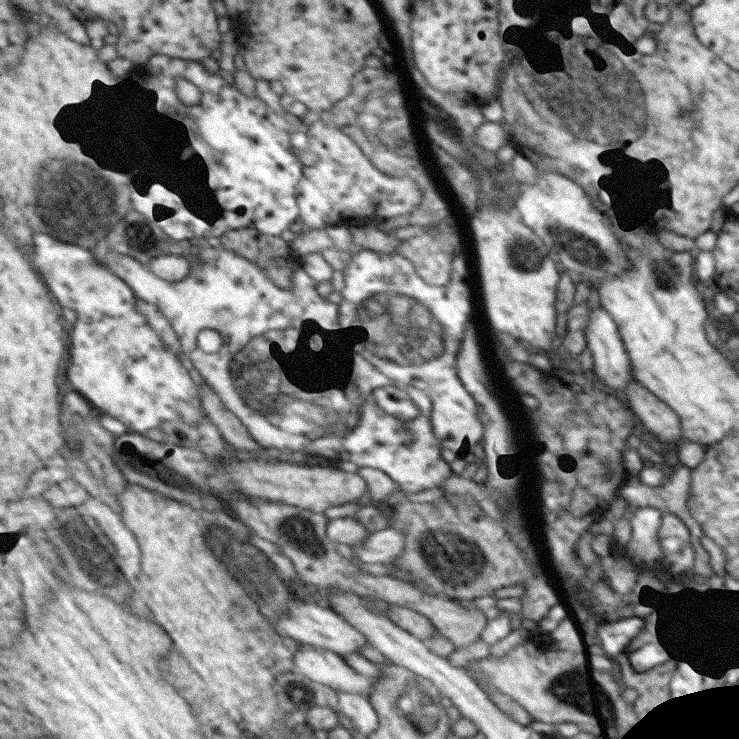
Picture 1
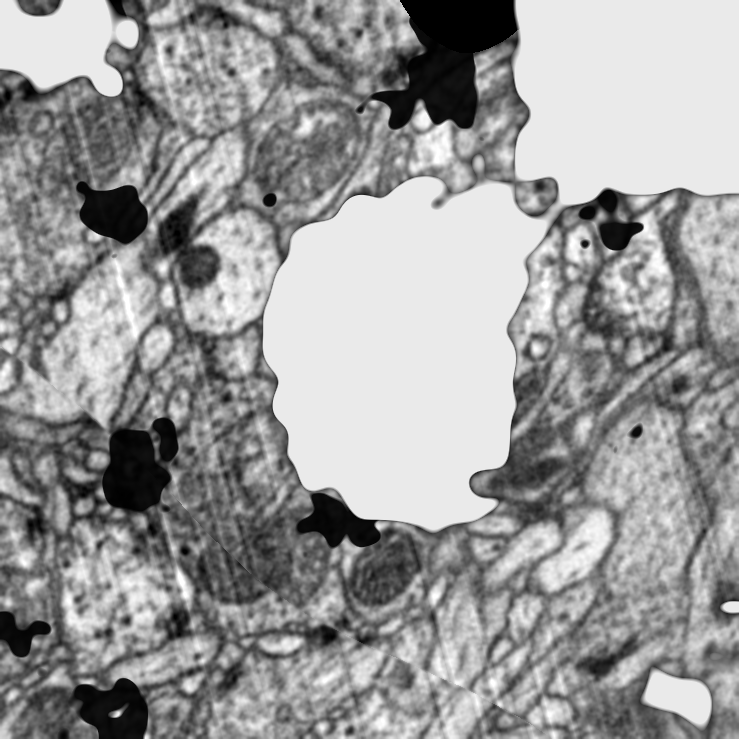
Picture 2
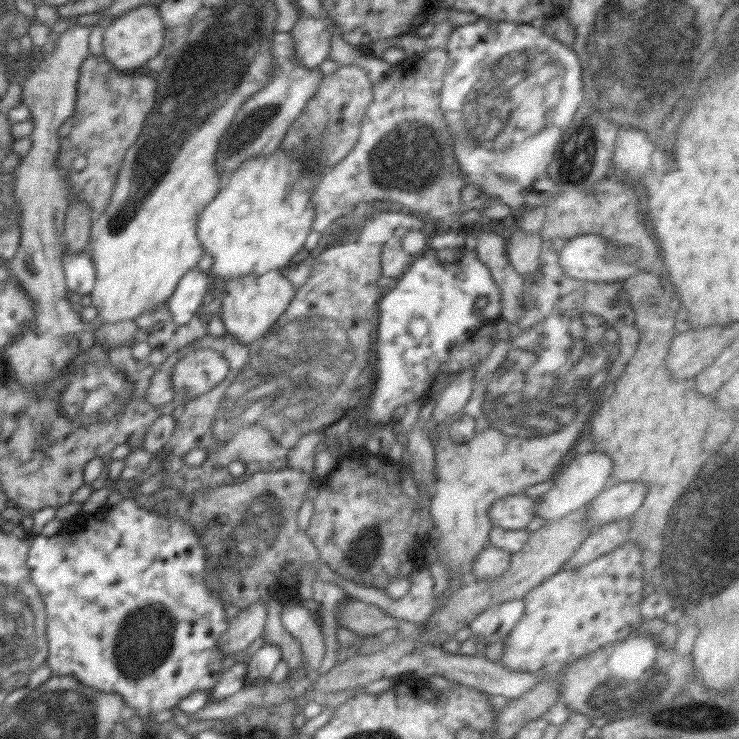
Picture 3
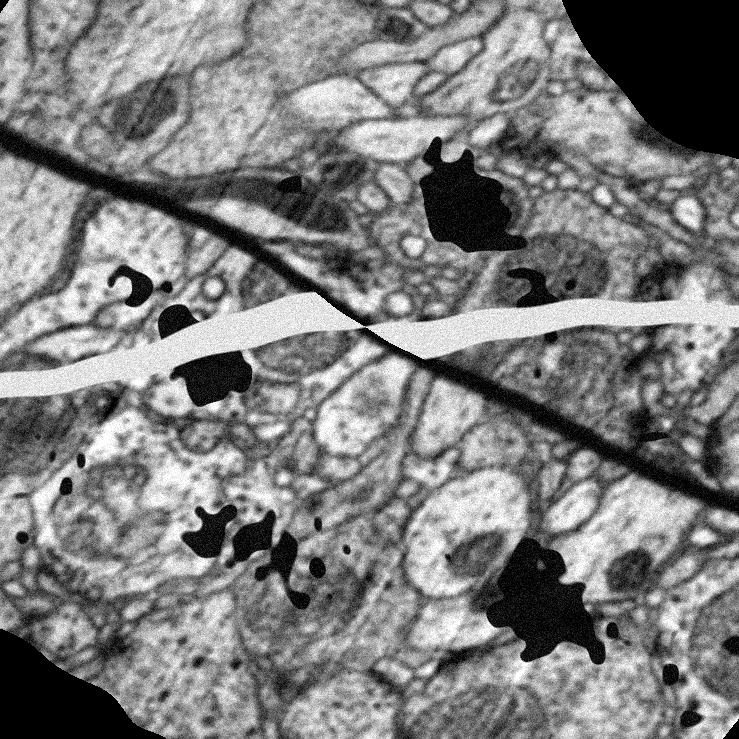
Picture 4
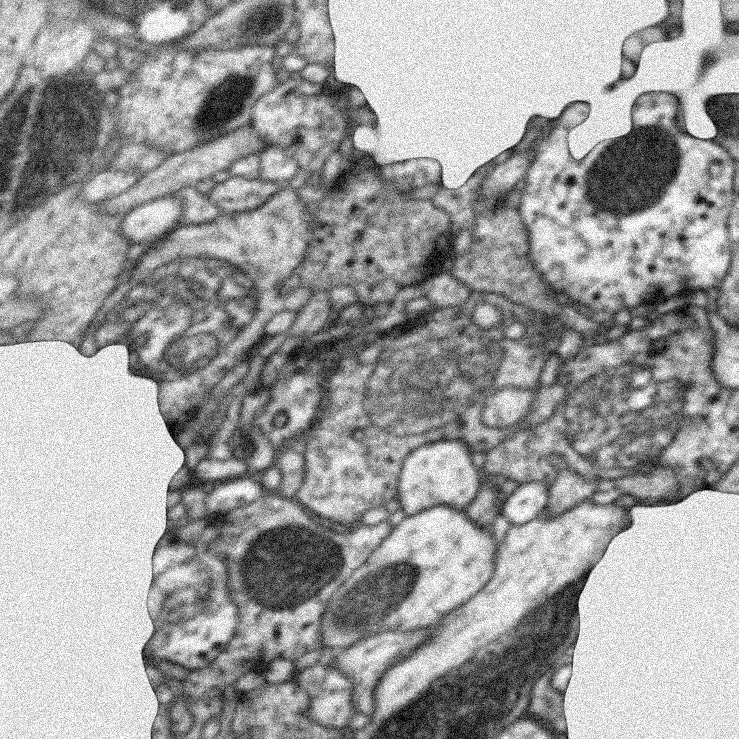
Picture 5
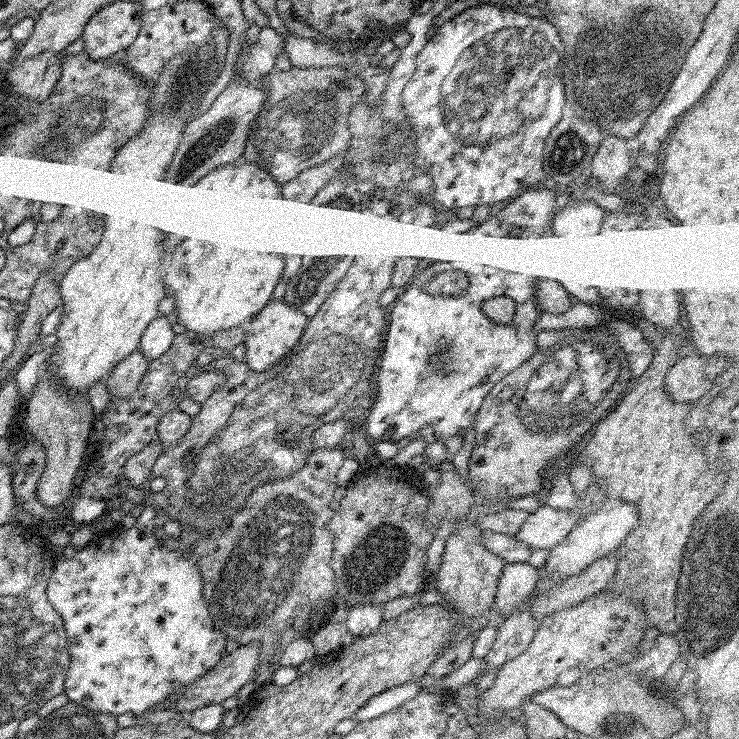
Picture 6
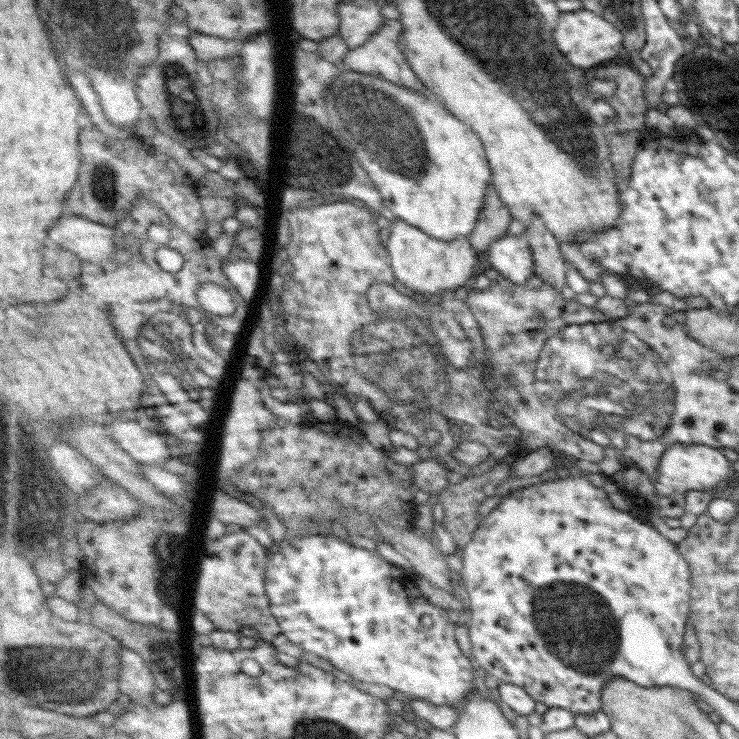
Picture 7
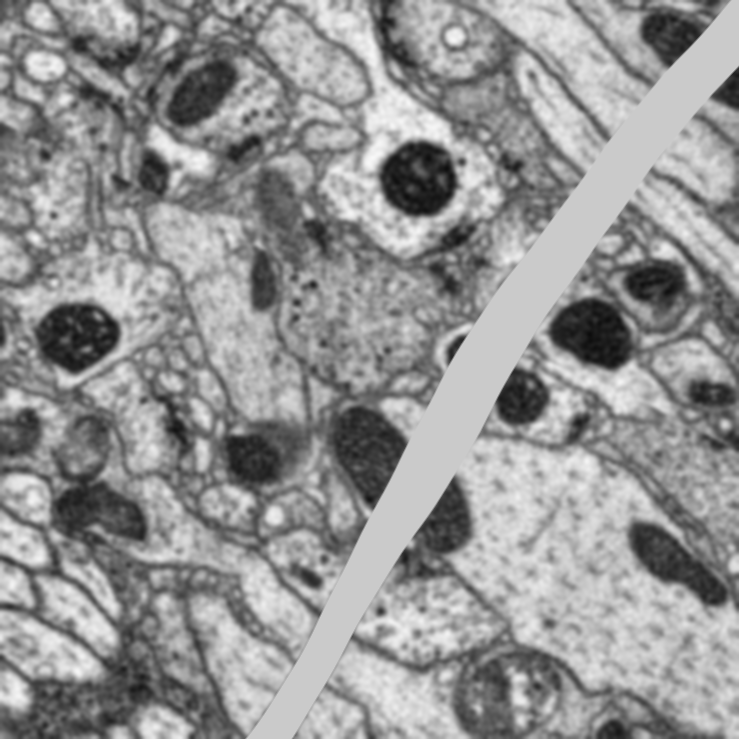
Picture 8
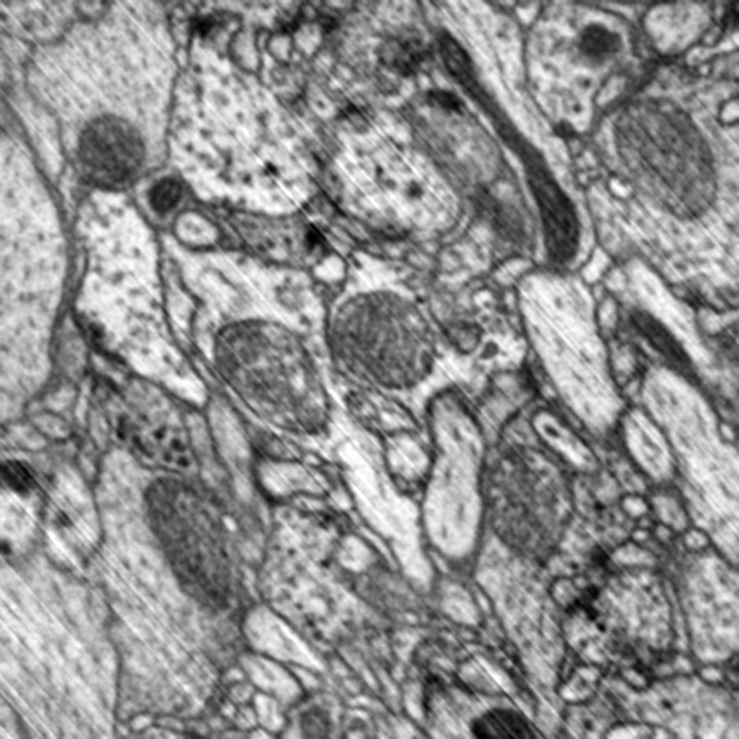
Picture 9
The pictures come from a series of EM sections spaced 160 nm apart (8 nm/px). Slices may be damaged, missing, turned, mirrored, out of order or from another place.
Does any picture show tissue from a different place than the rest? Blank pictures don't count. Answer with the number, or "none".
8

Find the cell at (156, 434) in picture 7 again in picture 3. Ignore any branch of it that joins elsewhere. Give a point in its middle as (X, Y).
(581, 480)

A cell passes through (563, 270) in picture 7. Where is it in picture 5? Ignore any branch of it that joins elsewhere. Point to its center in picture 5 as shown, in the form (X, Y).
(571, 489)

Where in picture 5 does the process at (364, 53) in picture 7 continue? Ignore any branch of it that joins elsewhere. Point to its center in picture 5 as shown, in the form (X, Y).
(366, 663)

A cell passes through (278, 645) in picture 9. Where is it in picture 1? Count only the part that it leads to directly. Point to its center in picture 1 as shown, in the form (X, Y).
(312, 624)

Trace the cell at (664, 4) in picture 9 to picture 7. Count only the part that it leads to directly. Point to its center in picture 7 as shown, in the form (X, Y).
(587, 39)

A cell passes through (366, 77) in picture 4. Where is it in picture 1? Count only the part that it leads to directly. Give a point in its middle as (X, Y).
(326, 667)

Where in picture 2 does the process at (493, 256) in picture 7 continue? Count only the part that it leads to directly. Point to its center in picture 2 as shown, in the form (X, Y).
(155, 346)

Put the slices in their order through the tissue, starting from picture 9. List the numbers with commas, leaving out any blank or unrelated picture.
9, 1, 4, 2, 6, 3, 5, 7

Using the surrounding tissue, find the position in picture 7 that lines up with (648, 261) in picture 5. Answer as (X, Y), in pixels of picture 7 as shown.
(615, 549)

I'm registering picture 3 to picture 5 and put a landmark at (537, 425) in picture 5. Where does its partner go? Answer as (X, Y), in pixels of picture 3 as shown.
(173, 363)

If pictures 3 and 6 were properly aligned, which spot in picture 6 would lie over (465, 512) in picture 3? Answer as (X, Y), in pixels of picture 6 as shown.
(482, 518)

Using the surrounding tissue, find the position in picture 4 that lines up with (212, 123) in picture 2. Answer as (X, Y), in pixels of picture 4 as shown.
(362, 682)

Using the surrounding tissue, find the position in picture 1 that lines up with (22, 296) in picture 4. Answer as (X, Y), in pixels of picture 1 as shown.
(36, 280)

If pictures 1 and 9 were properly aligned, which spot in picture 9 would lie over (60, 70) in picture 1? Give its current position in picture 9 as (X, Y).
(130, 5)

